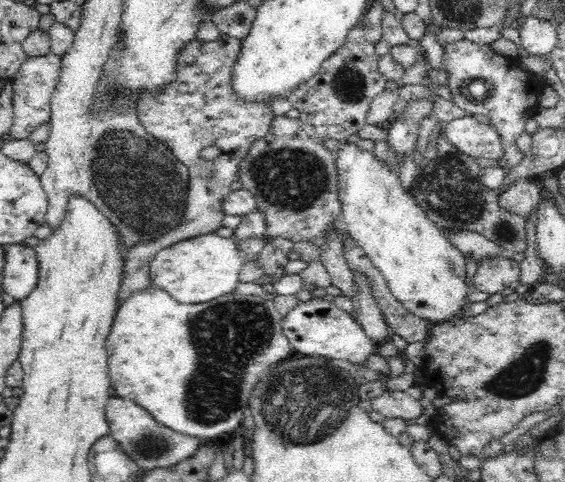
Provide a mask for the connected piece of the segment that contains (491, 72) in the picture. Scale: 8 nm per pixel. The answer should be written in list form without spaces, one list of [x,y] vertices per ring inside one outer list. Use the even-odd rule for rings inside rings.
[[[458,40],[444,48],[447,52],[448,88],[452,102],[465,110],[467,114],[482,114],[501,136],[502,158],[498,159],[500,167],[511,169],[522,159],[522,152],[516,147],[516,140],[526,130],[528,118],[539,107],[538,95],[541,94],[543,82],[530,75],[519,64],[518,58],[501,56],[489,45],[480,45],[470,40]]]

